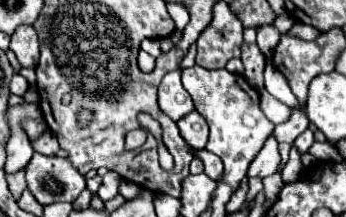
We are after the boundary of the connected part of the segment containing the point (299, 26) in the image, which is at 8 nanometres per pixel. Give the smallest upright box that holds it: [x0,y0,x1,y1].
[288,22,320,41]

